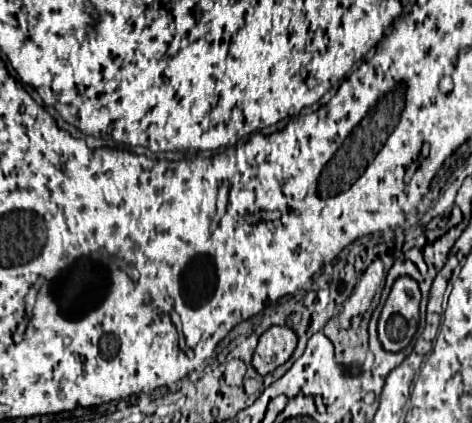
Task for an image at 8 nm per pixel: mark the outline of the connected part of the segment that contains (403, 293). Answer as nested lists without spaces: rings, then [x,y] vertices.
[[[410,276],[398,278],[378,320],[378,336],[384,350],[400,352],[412,342],[418,330],[418,304],[420,290],[416,280]]]

